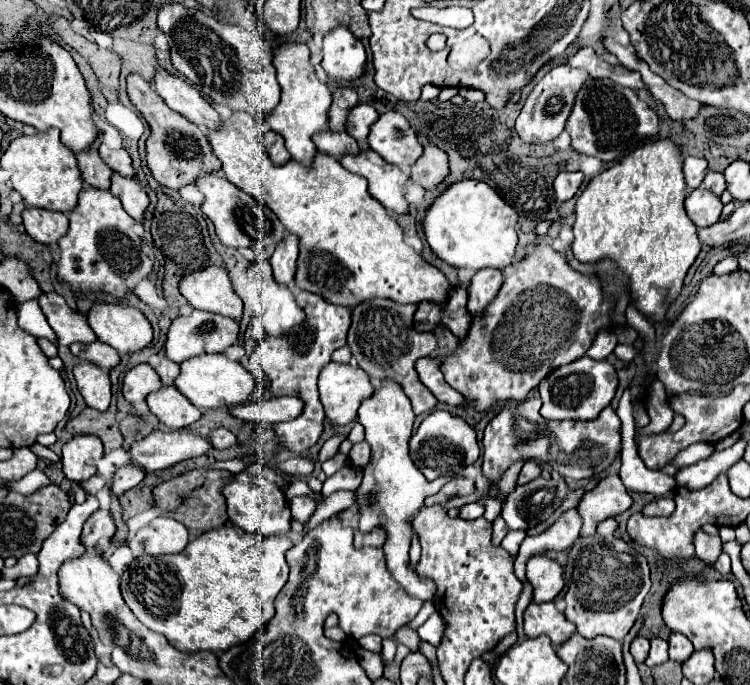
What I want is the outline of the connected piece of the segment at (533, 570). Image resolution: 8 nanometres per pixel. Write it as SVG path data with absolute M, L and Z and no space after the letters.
M532 556L526 564L526 578L534 586L534 602L552 602L564 588L562 566L546 556Z

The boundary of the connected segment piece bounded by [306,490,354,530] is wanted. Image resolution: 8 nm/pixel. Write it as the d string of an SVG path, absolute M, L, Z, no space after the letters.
M340 490L340 492L334 492L332 496L324 498L322 504L318 504L318 510L316 510L316 516L312 516L310 524L306 526L308 528L316 528L320 522L324 522L326 518L334 516L334 514L340 514L342 510L350 508L354 504L354 492L346 492L346 490Z

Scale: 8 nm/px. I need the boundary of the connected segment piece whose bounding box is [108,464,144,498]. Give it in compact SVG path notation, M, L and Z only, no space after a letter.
M126 464L126 466L116 470L116 474L112 478L112 484L108 488L110 488L110 492L114 496L120 498L124 492L128 492L134 486L138 486L142 482L142 478L144 478L144 472L140 468L134 468L132 464Z

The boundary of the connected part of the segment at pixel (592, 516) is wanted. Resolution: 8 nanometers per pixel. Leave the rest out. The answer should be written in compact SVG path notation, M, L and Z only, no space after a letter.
M610 472L606 478L600 480L600 484L592 492L586 492L582 502L578 504L578 512L582 516L582 530L576 542L594 536L596 526L602 520L622 514L624 510L630 508L630 504L632 504L630 494L622 486L620 478L614 472Z

